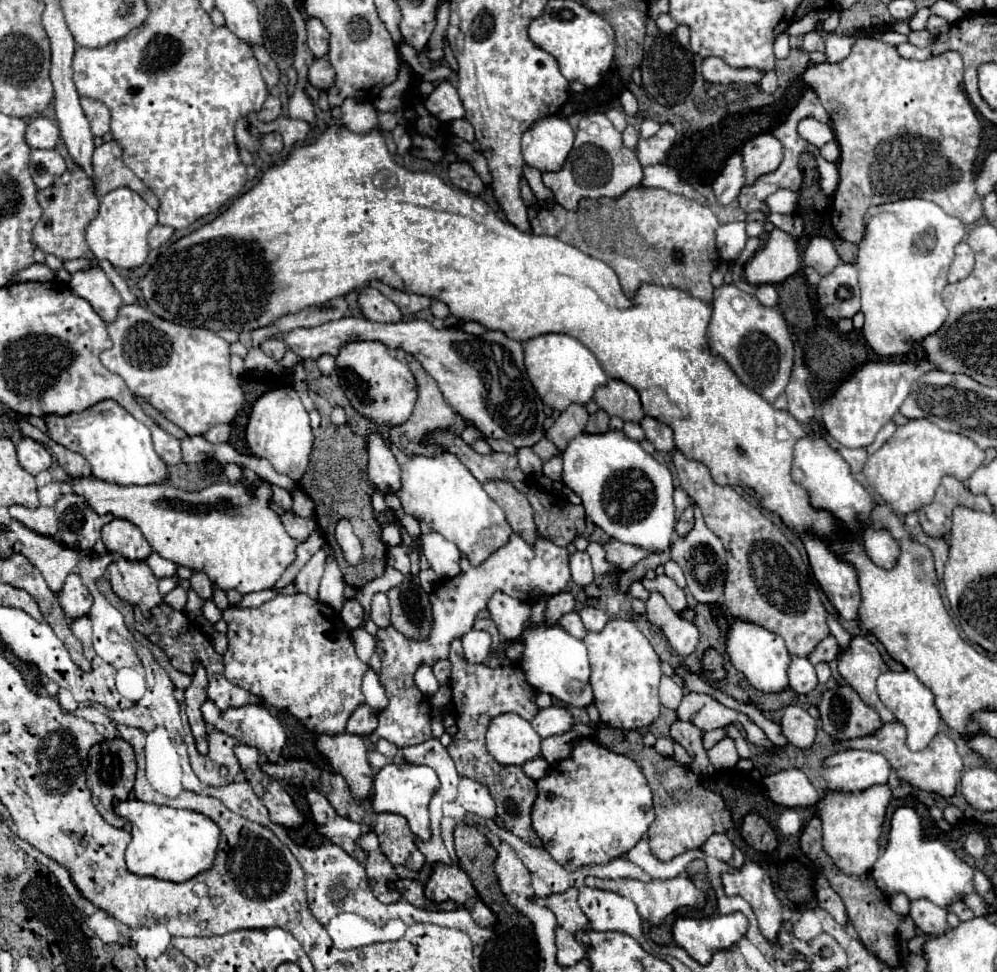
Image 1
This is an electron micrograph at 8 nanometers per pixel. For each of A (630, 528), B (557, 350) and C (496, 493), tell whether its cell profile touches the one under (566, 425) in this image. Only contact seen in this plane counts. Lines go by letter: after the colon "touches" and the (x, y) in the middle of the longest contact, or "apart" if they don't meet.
A: touches (572, 439)
B: touches (571, 404)
C: apart

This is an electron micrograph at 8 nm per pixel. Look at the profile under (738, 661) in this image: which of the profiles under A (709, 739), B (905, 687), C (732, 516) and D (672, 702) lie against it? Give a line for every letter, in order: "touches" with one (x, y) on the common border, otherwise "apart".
A: apart
B: apart
C: touches (766, 630)
D: apart

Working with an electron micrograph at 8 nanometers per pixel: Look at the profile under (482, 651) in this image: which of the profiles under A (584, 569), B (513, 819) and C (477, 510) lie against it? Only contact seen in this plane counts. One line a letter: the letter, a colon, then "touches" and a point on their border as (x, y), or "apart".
A: apart
B: touches (465, 656)
C: apart

